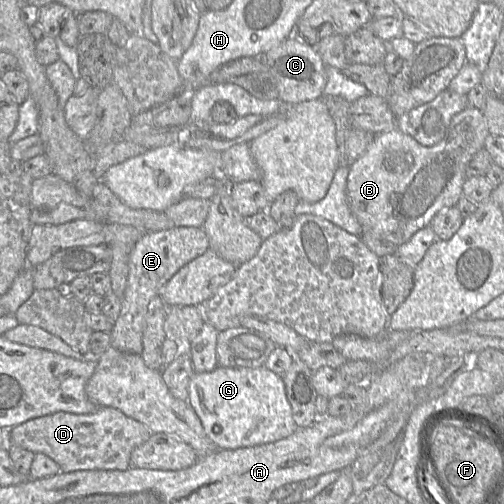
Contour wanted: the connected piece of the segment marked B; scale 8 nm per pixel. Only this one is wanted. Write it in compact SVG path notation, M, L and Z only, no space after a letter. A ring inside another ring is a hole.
M468 106L455 114L445 137L434 146L423 146L397 127L375 135L365 153L349 166L347 198L350 209L362 227L385 244L399 246L419 229L430 225L439 212L456 206L463 196L466 168L473 155L484 147L489 131L481 110Z

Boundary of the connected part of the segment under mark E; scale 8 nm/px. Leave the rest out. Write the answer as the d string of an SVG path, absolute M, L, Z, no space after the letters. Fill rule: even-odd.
M174 226L162 231L143 232L130 252L122 308L110 331L110 346L122 352L141 355L146 318L157 303L160 291L183 266L208 249L209 239L202 227Z

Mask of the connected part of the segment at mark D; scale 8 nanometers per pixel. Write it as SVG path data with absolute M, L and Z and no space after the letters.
M98 406L88 414L58 411L32 418L7 431L7 446L17 445L43 453L60 466L62 472L78 470L127 470L132 450L146 442L152 432L141 422L110 406Z

